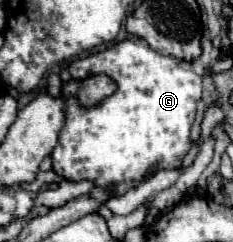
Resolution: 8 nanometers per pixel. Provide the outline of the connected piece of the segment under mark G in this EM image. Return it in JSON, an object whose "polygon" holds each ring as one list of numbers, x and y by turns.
{"polygon":[[141,38,123,40,85,58,77,58,69,64,69,72,73,78,103,72,117,82,117,92,111,98,103,100,101,106,91,110,81,108,77,100,69,100,67,122,59,136,59,144,51,154,53,170,61,178,73,182,93,180,97,186,111,188,114,196,122,196,144,180,145,172,177,168,181,164,181,158,191,148,189,130,195,120,197,102,201,100,201,76,189,72,189,68,183,68,181,60,151,50]]}

